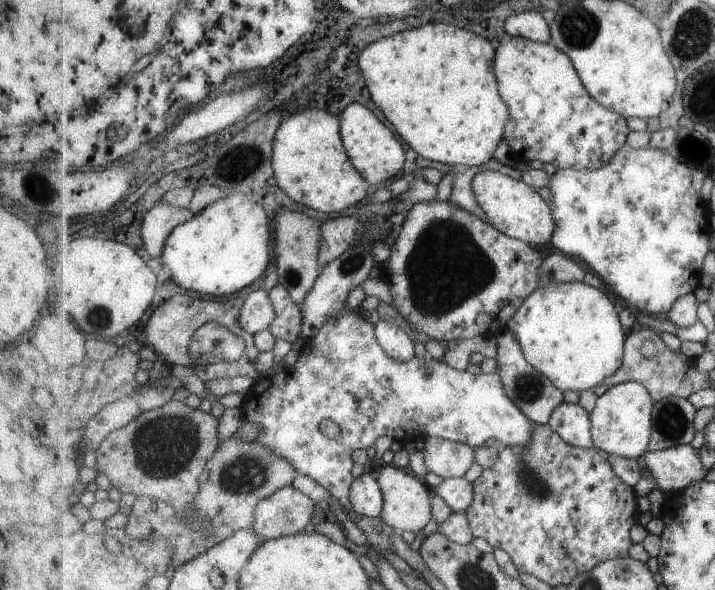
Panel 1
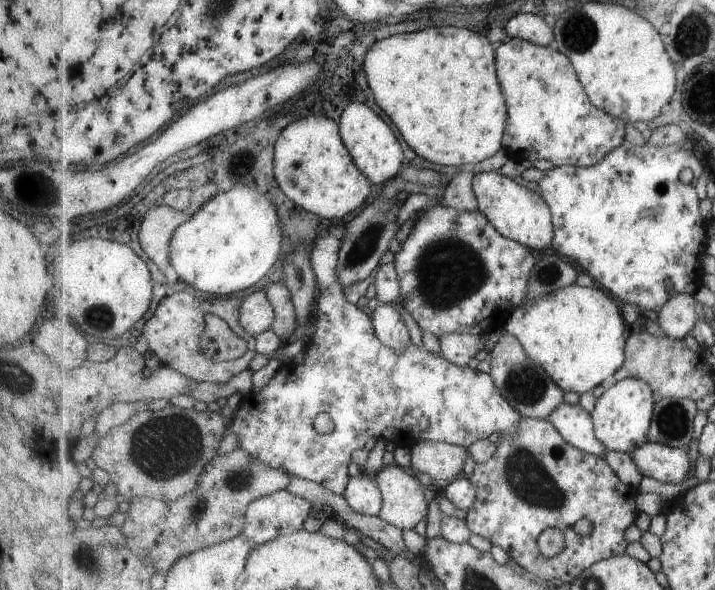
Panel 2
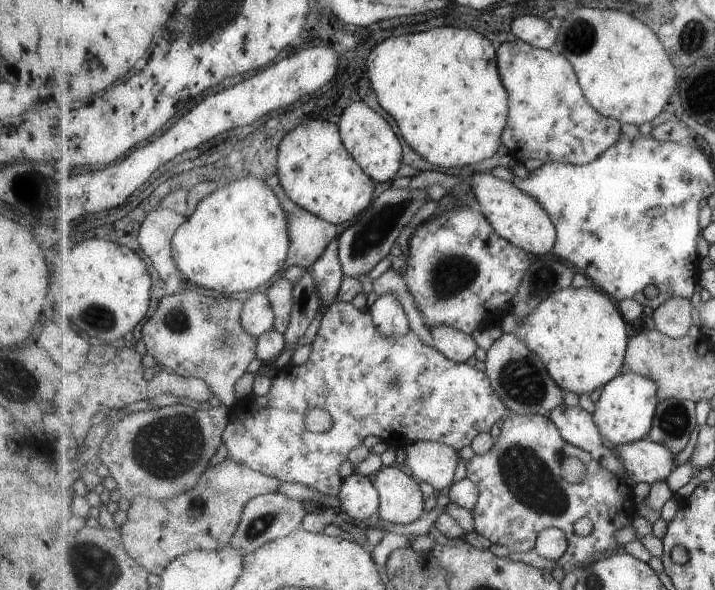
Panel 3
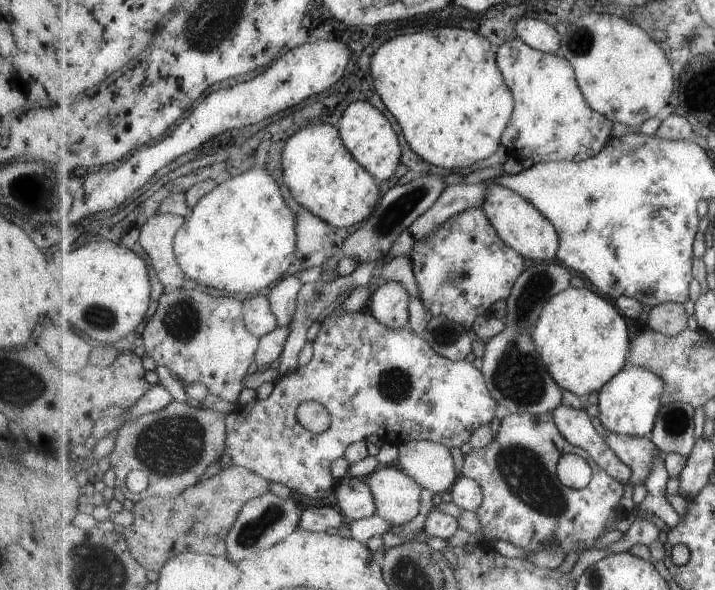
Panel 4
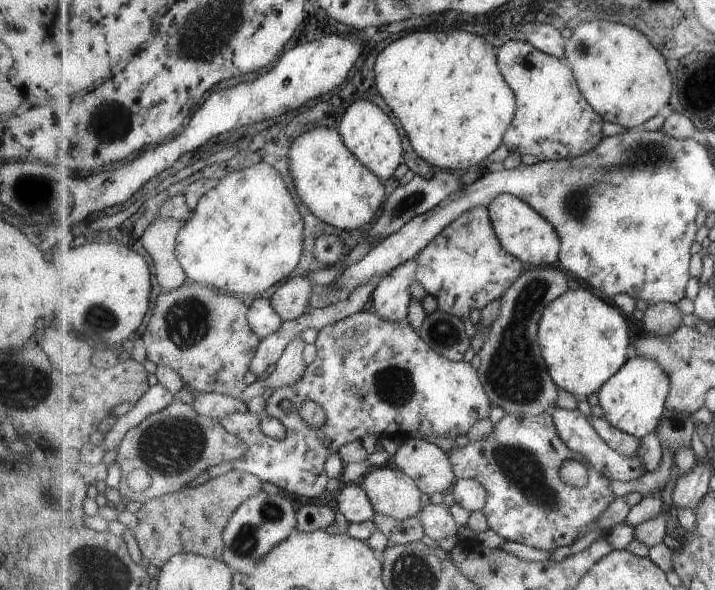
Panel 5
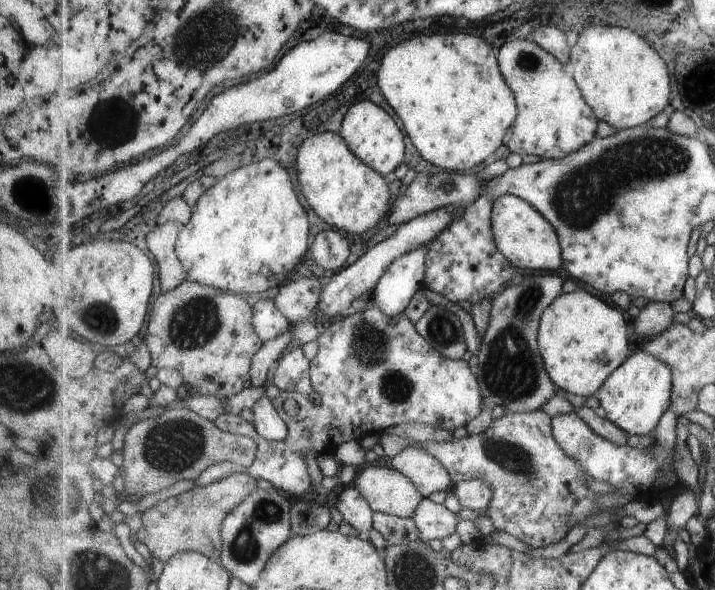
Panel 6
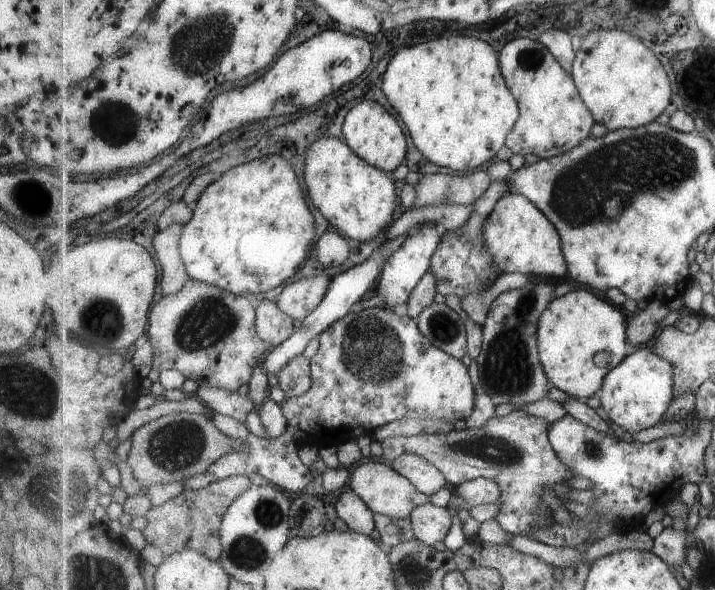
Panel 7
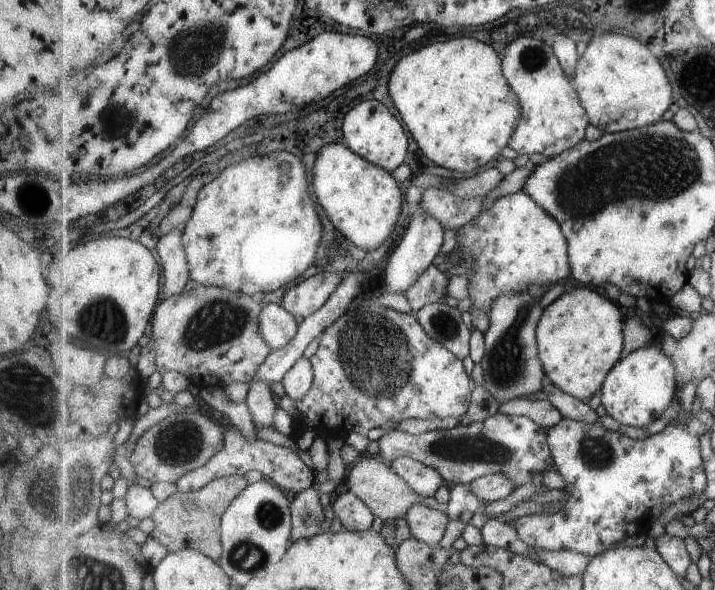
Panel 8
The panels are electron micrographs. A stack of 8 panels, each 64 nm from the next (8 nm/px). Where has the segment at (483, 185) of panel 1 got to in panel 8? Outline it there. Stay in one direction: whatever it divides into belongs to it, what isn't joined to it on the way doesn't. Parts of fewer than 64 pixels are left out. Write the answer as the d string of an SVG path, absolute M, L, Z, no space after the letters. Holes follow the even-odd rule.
M525 191L511 193L494 202L488 211L480 213L456 231L457 248L469 251L476 258L476 270L472 273L469 297L476 311L468 312L468 322L472 328L483 331L491 326L490 312L500 296L512 295L524 291L533 283L541 288L556 284L573 284L572 266L568 255L568 240L562 226L534 198Z

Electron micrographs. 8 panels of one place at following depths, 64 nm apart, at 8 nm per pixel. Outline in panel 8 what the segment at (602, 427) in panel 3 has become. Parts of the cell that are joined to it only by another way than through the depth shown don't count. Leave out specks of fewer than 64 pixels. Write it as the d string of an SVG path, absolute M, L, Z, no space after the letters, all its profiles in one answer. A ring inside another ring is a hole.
M645 345L623 357L607 375L600 390L600 400L606 413L619 424L647 428L654 419L663 422L675 398L676 368L661 346Z

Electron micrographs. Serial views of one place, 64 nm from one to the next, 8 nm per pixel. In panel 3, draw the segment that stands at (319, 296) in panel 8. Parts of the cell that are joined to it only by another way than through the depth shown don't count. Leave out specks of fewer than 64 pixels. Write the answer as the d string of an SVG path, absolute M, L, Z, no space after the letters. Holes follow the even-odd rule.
M279 277L267 290L266 295L273 305L276 321L274 329L286 334L292 319L292 310L295 304L293 283Z

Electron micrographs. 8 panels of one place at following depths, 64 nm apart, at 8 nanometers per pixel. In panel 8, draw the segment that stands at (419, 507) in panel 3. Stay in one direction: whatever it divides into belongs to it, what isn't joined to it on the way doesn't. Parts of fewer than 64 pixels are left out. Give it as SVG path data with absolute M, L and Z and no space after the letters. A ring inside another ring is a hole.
M363 455L361 462L351 466L350 473L344 479L349 490L361 498L373 511L373 514L383 521L406 518L410 509L419 503L430 508L437 507L438 510L446 513L447 503L439 504L434 497L423 498L417 494L415 489L404 478L401 478L391 465L383 462L380 456Z

